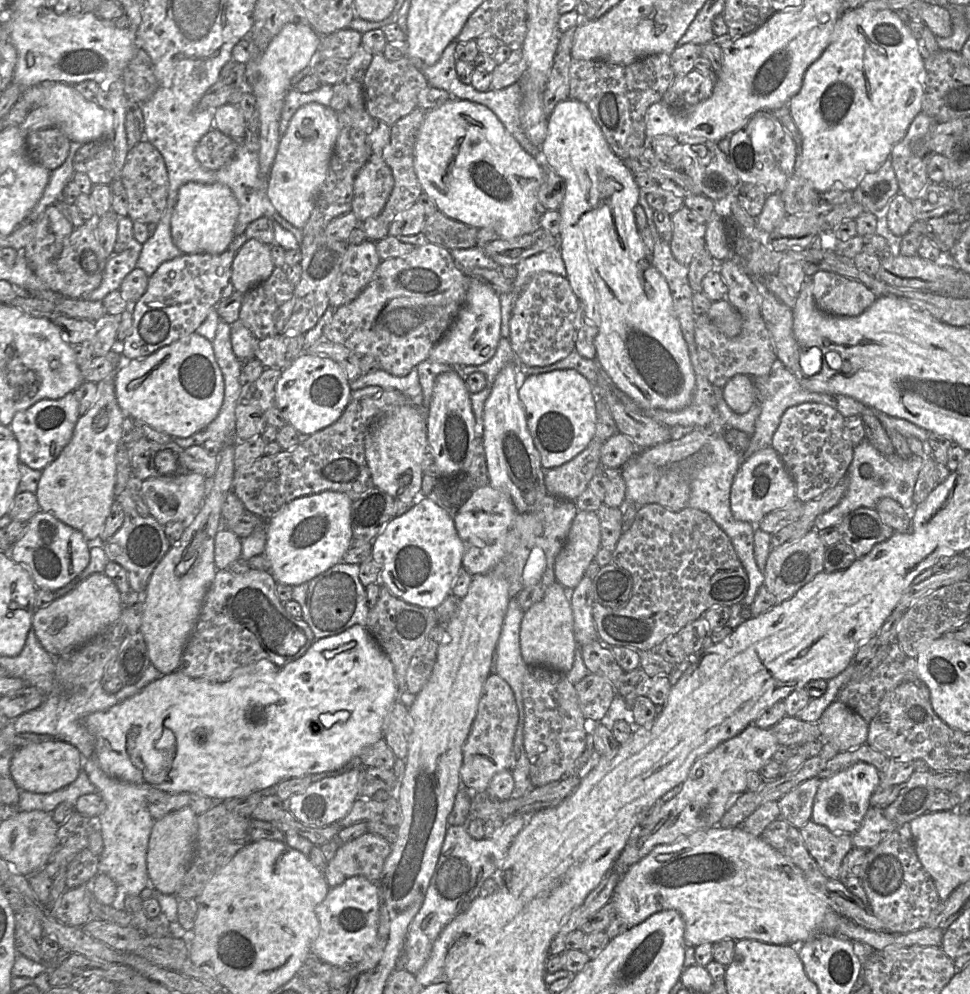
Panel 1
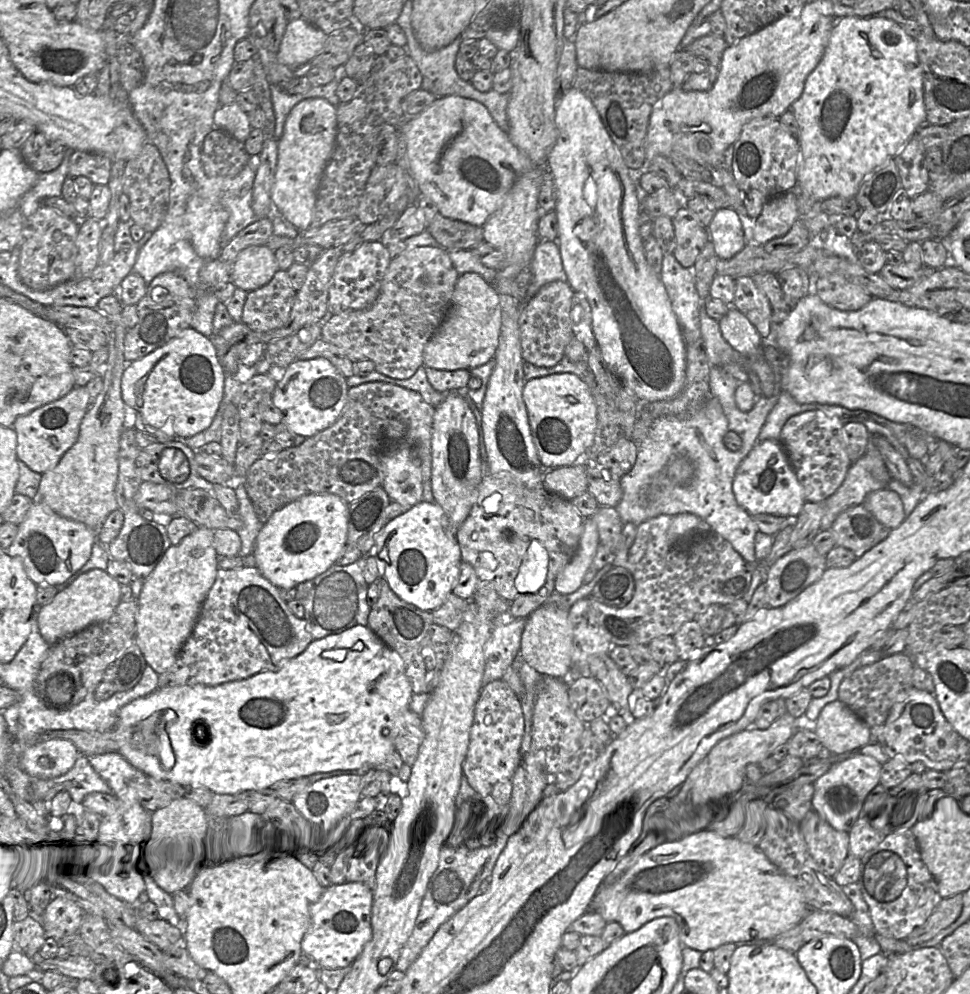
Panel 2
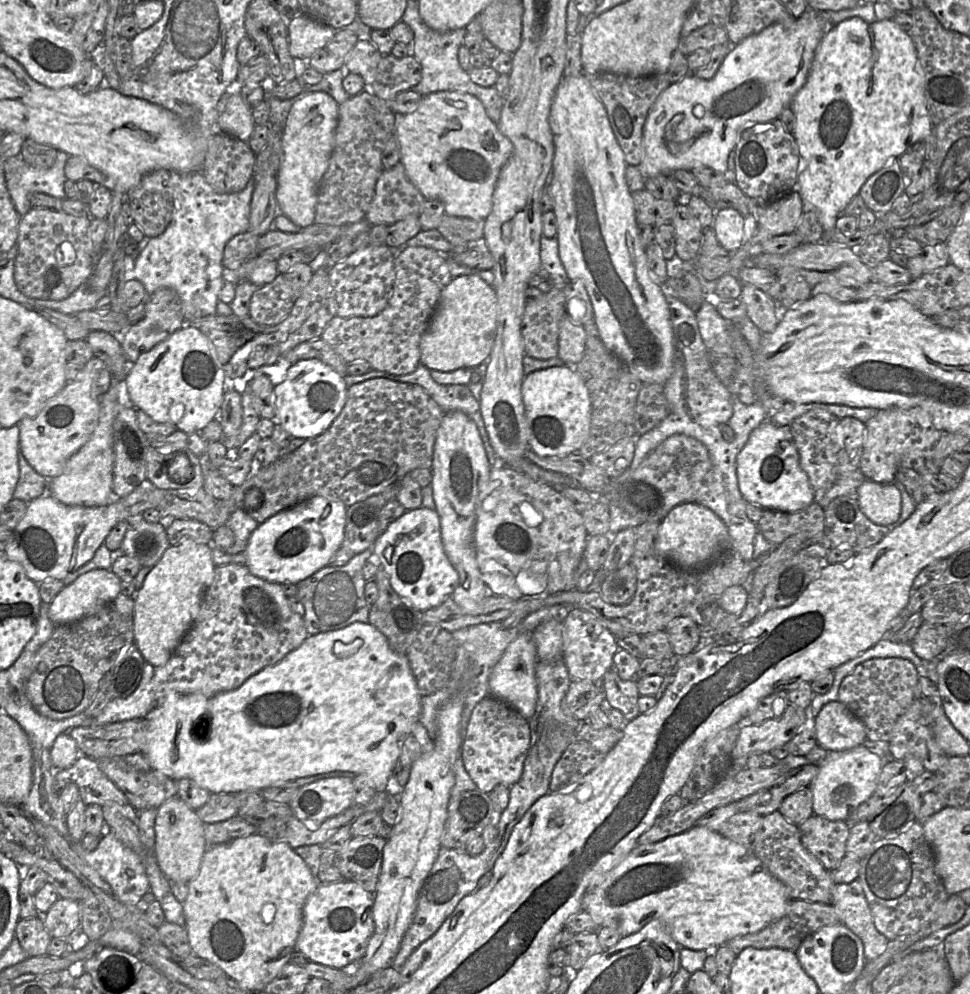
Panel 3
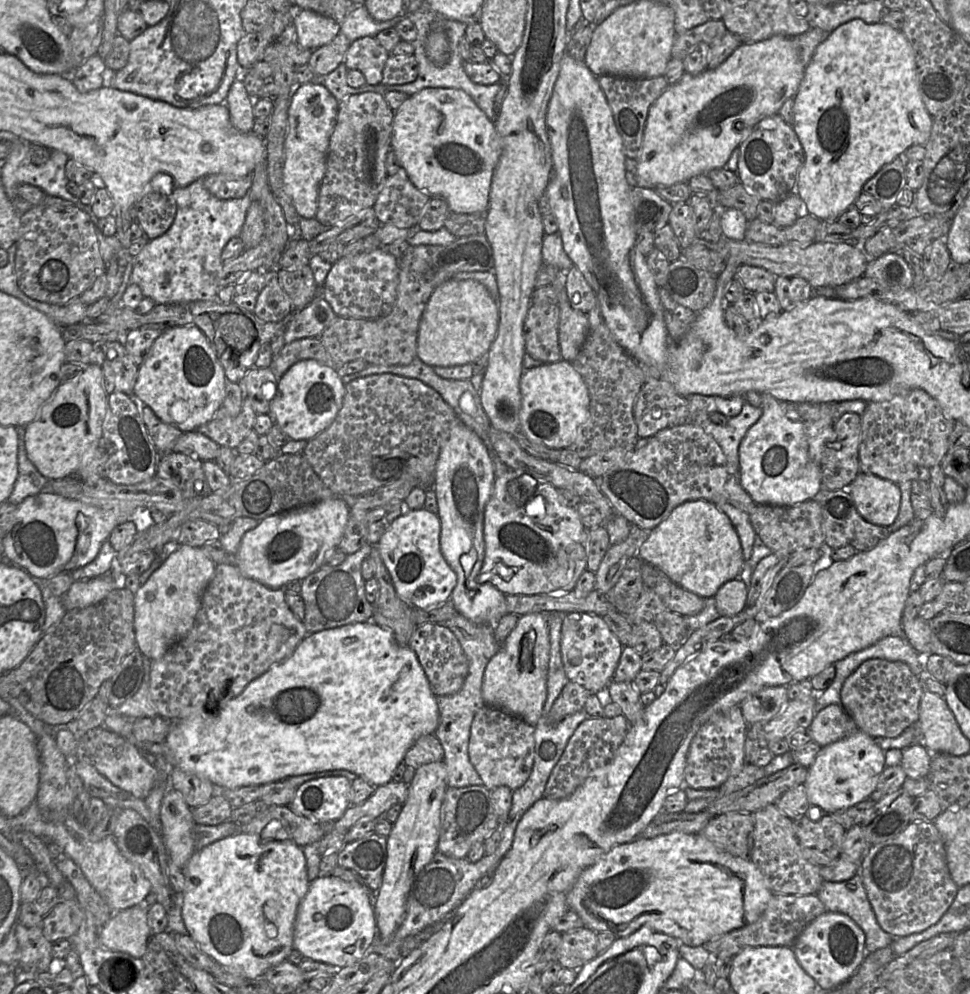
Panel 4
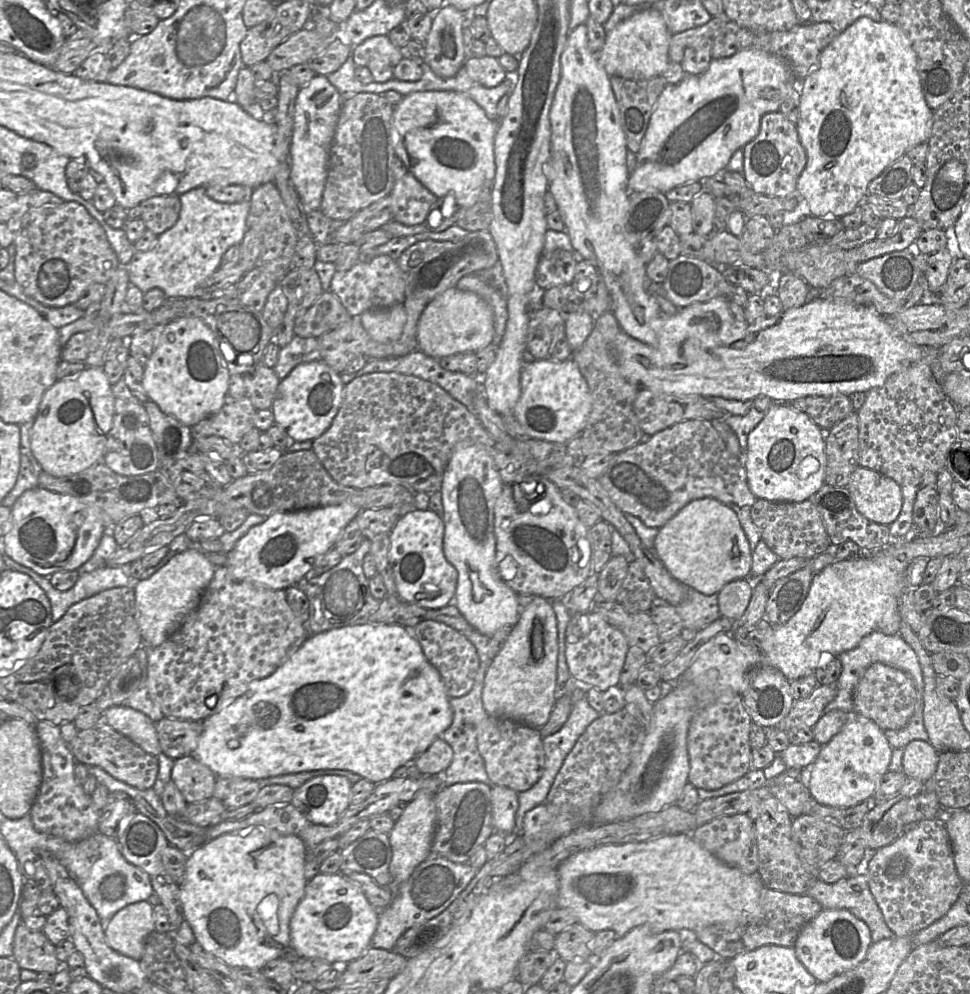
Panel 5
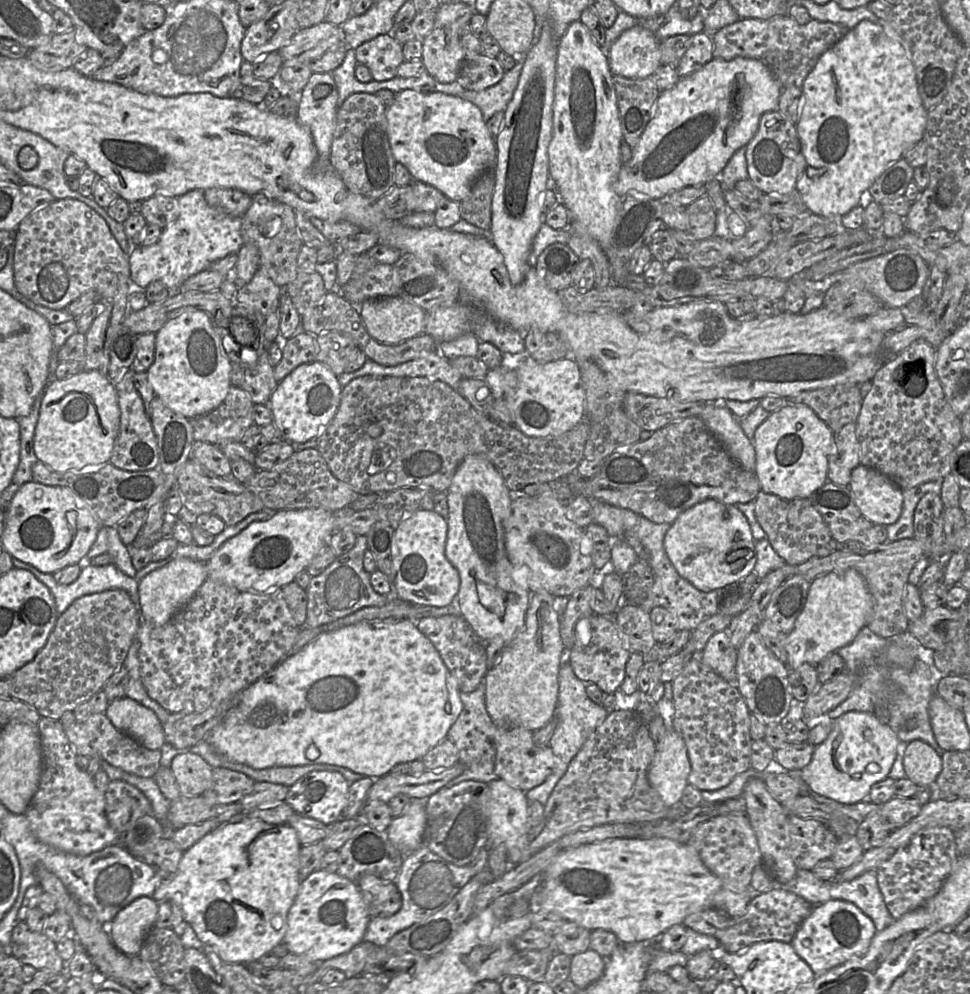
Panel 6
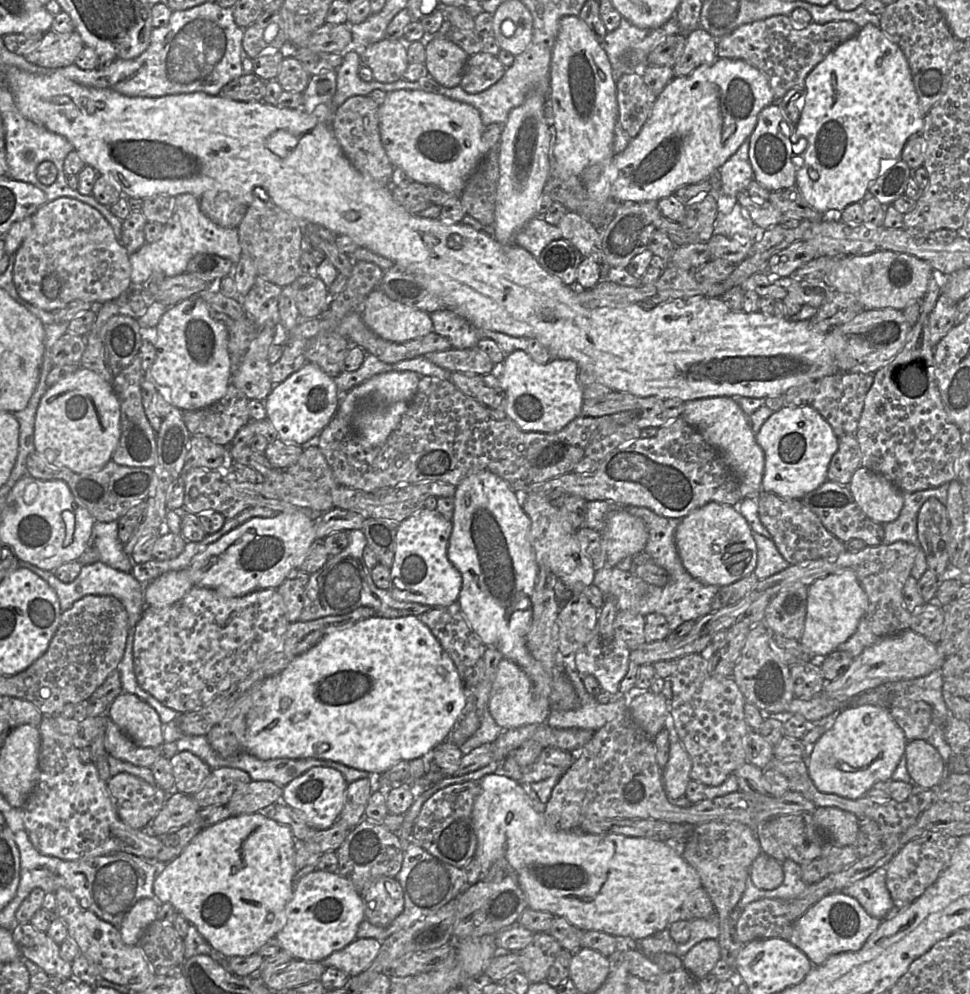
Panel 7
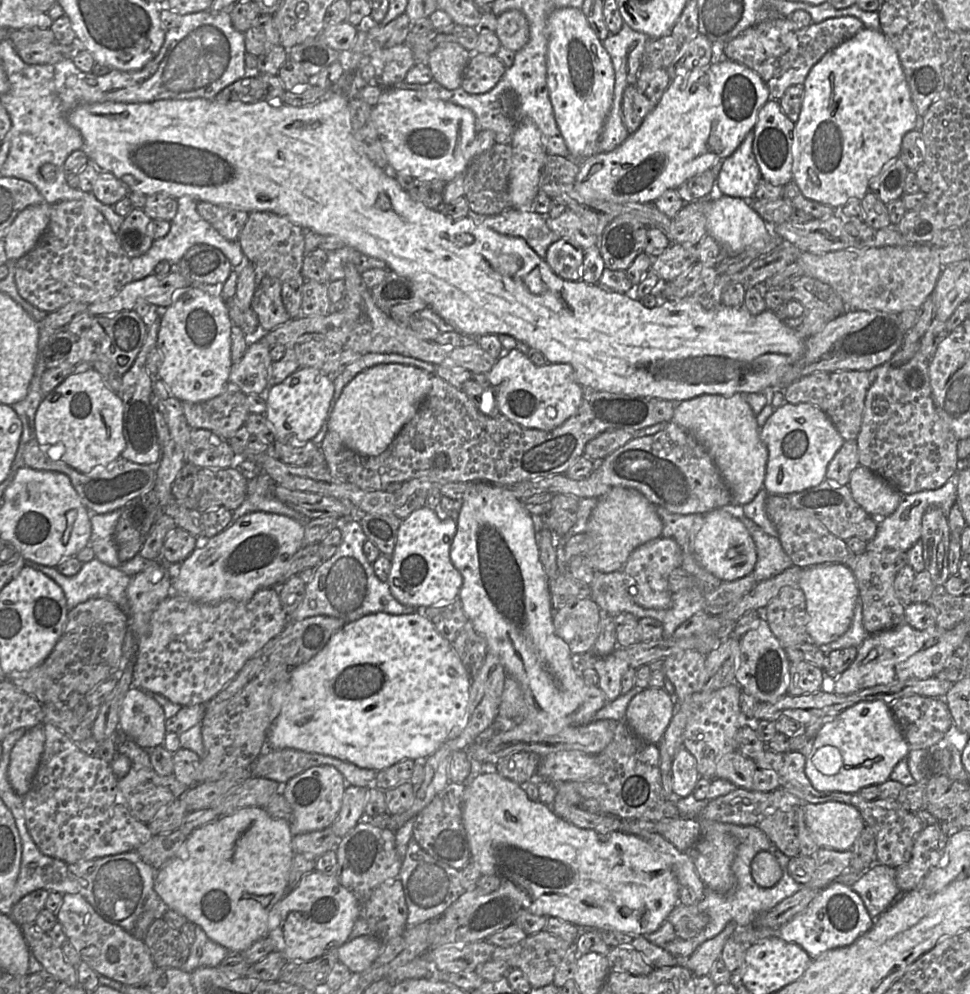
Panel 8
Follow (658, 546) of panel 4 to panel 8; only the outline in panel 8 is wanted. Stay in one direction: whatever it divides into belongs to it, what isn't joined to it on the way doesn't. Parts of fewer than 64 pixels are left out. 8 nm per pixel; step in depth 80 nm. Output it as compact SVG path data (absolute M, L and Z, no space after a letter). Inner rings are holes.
M723 508L704 513L703 524L694 539L697 562L709 573L724 581L734 581L753 572L756 547L745 525Z

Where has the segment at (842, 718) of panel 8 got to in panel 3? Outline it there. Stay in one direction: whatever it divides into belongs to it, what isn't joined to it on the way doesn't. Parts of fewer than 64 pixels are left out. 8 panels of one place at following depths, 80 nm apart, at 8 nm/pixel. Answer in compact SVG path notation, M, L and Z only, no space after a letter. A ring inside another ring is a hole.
M863 744L852 749L829 752L820 764L811 784L813 813L833 821L846 821L857 807L876 790L882 759Z

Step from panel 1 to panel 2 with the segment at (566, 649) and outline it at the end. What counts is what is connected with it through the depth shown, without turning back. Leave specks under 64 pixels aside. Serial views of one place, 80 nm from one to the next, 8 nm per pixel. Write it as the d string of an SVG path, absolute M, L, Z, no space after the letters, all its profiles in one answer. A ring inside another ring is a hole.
M547 601L526 618L520 656L541 675L563 679L571 669L572 647L573 631L569 610Z

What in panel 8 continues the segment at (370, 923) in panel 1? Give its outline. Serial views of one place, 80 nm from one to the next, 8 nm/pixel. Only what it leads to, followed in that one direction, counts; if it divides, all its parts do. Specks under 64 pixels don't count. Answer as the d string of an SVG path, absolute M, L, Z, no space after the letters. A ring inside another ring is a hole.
M314 870L303 875L297 886L272 907L268 915L268 937L273 941L275 951L289 961L309 962L342 946L359 917L361 908L358 901L338 882L336 876Z

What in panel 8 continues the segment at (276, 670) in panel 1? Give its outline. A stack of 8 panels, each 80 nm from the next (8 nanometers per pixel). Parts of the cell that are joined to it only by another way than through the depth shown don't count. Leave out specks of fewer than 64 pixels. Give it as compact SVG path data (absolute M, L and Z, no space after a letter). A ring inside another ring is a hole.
M423 608L409 614L393 615L384 612L366 615L356 621L346 623L331 636L325 647L308 662L291 671L290 689L282 709L269 728L267 748L279 751L295 749L304 752L331 756L349 762L360 768L382 771L402 760L425 761L447 740L457 736L464 728L464 717L469 703L469 690L472 679L469 677L459 656L435 628L434 624L423 615Z

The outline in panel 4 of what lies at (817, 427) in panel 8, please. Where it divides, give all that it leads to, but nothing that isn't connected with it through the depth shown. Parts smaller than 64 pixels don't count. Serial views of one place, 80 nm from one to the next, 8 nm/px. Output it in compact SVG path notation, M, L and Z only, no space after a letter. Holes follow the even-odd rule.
M761 393L761 401L762 401L761 408L763 409L763 414L760 417L760 419L753 426L749 428L739 447L739 470L740 470L740 483L742 487L750 495L750 497L756 504L792 506L812 499L821 489L822 472L820 466L817 465L815 462L813 462L809 457L808 443L804 431L803 422L790 420L786 416L786 404L797 404L797 403L778 401L768 393Z

